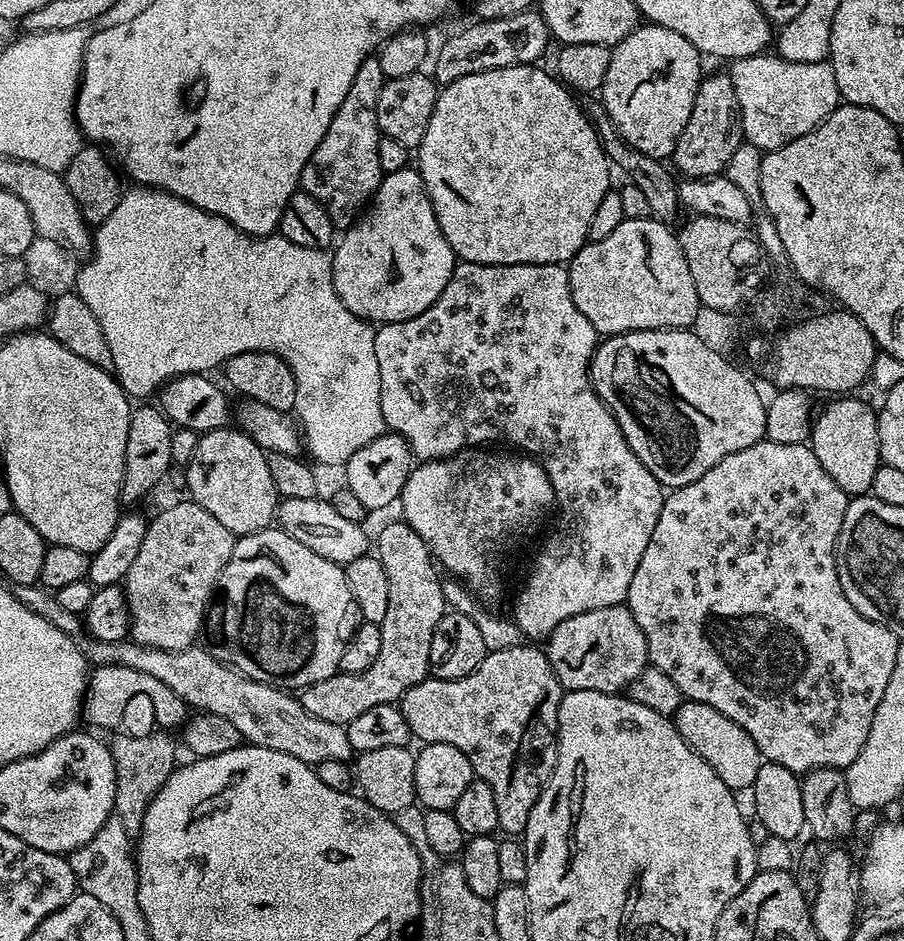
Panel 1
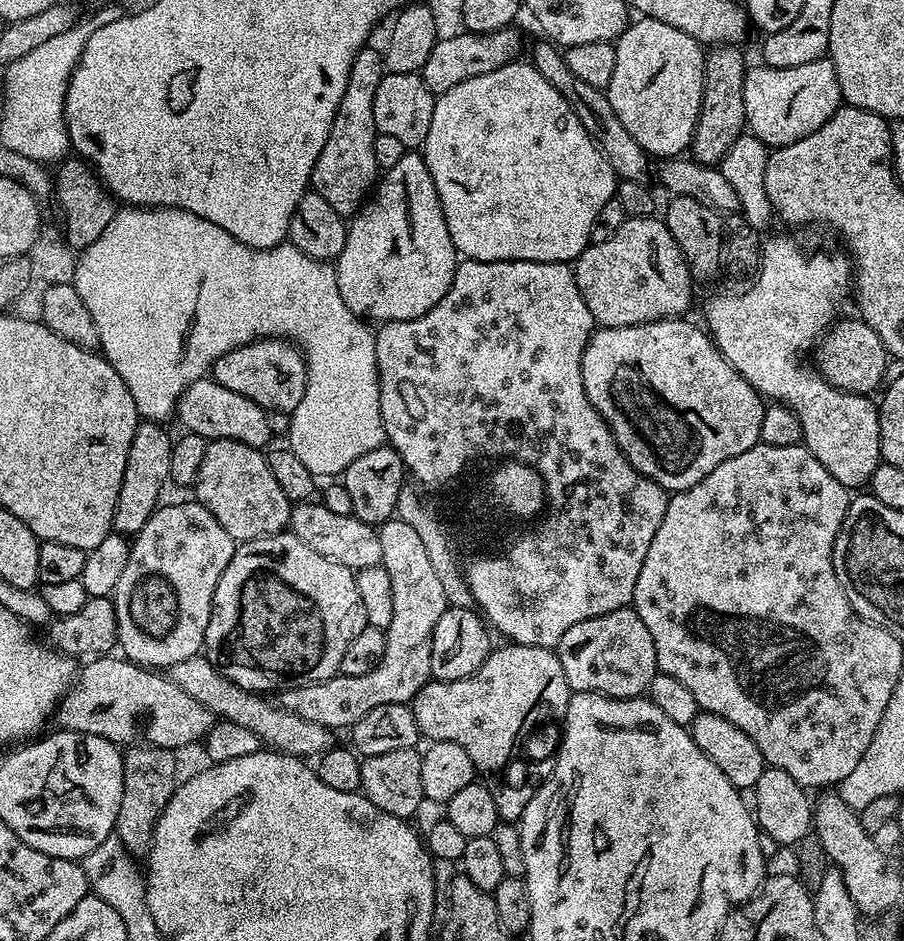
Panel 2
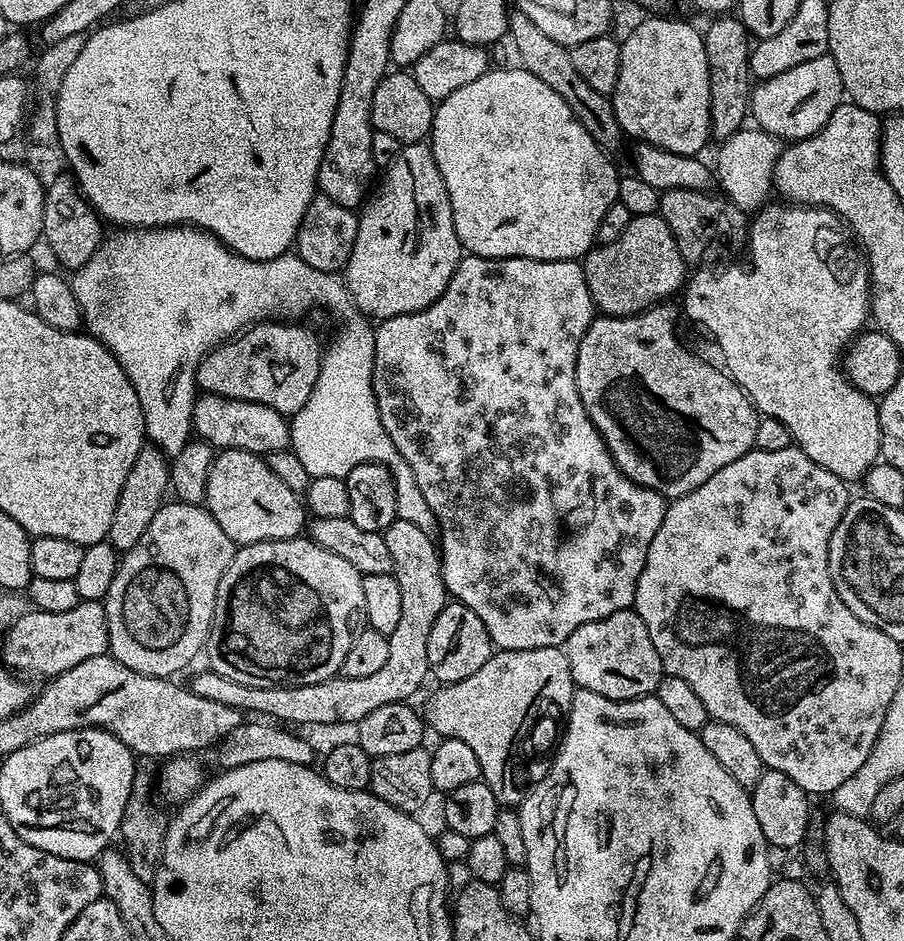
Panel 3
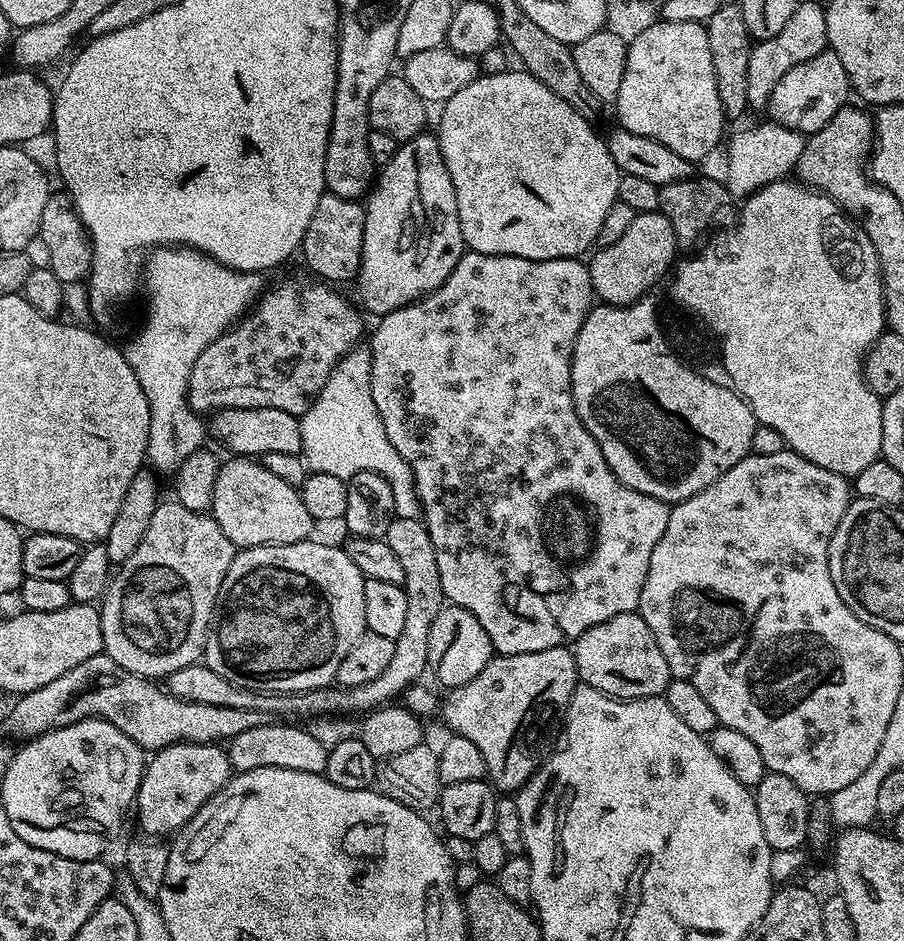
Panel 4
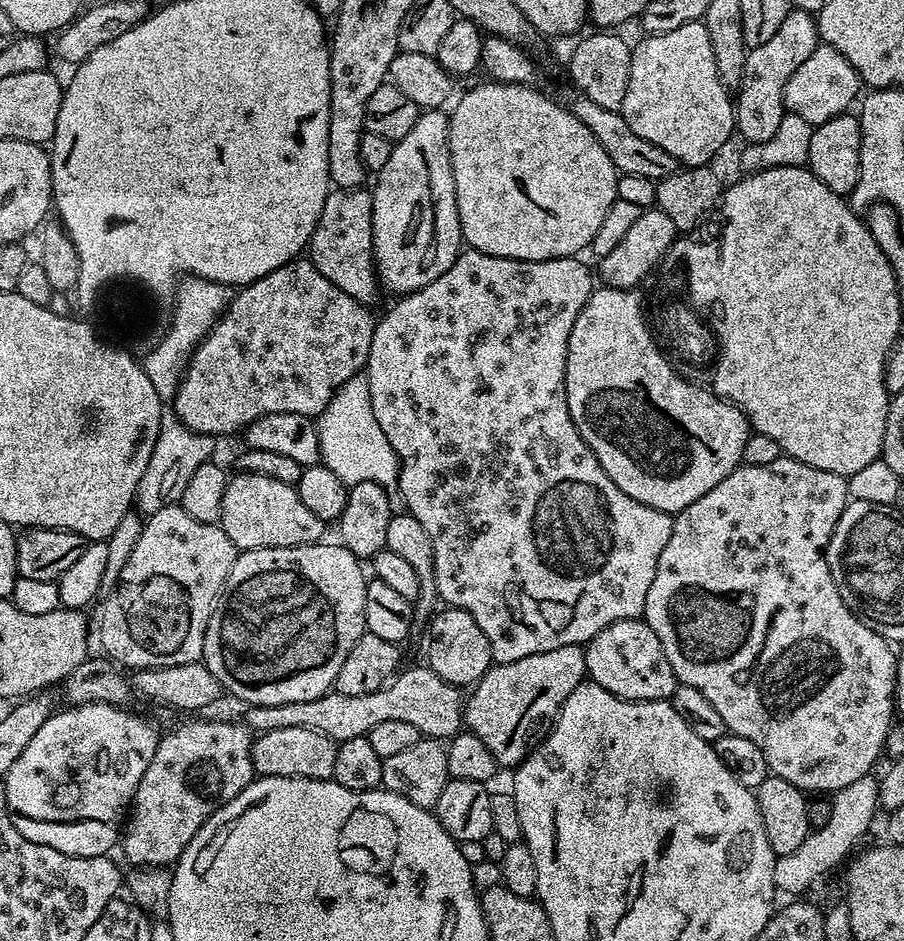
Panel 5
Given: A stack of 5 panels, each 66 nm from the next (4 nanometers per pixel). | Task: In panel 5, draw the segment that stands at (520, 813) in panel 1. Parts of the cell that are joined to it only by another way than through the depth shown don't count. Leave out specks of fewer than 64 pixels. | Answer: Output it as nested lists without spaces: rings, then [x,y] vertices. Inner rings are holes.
[[[579,644],[558,646],[558,650],[546,650],[542,654],[530,654],[526,658],[518,658],[518,662],[493,663],[487,674],[481,680],[477,680],[469,691],[473,692],[467,693],[463,727],[482,738],[486,750],[490,750],[501,769],[515,769],[516,765],[521,764],[547,736],[549,727],[560,713],[560,707],[566,702],[566,698],[570,698],[570,694],[579,684],[585,683],[585,666],[584,648]]]

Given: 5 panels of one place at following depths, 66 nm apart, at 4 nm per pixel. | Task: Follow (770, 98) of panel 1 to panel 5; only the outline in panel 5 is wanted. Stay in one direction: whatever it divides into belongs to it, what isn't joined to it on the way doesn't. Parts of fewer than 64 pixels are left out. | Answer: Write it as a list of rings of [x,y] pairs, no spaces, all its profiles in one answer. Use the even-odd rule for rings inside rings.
[[[821,42],[816,45],[814,54],[810,54],[794,74],[790,74],[790,82],[786,82],[784,91],[784,106],[791,115],[806,118],[806,122],[814,126],[824,124],[830,118],[847,113],[851,109],[848,107],[857,103],[860,88],[862,81],[854,66],[850,66],[834,46]]]

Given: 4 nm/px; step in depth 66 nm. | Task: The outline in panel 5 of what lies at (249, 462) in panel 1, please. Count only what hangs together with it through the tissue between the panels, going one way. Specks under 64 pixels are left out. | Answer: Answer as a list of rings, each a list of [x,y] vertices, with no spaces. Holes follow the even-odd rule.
[[[237,471],[229,479],[226,494],[222,494],[222,514],[219,525],[224,529],[226,538],[234,542],[237,550],[249,552],[255,548],[293,548],[303,544],[315,544],[326,528],[325,521],[314,518],[310,509],[298,498],[295,487],[286,482],[278,482],[278,478],[266,478],[266,474]]]

